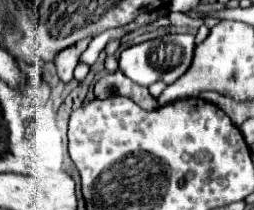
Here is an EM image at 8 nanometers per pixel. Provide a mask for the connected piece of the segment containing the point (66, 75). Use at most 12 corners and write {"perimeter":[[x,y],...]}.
{"perimeter":[[92,37],[62,49],[54,57],[58,77],[72,79],[80,55]]}

